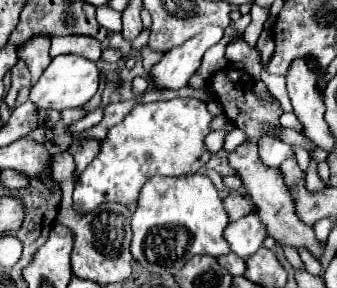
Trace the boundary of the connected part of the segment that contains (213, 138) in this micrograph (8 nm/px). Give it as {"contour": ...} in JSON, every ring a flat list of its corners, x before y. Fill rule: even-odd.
{"contour":[[226,123,226,127,224,127,224,129,220,129,220,131,212,131,212,133,208,133,208,135,206,135,204,145,206,145,208,153,212,153,212,155,214,155,216,151,220,151,220,149,222,149,224,135,226,135,230,129,232,129,232,125,230,125,230,123]]}

